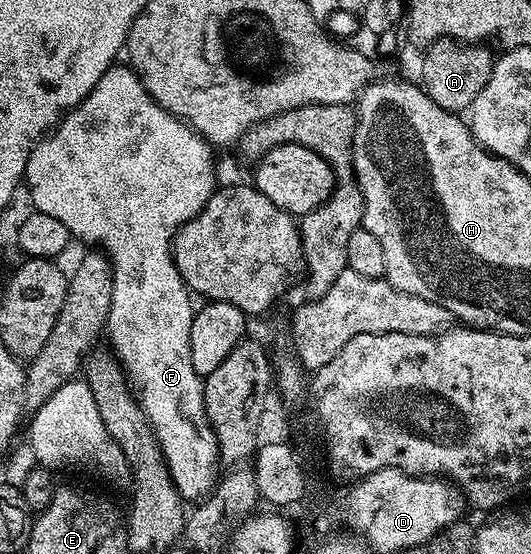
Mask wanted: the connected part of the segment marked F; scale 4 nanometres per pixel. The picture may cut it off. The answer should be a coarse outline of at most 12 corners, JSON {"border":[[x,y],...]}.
{"border":[[113,66],[31,207],[112,266],[106,338],[186,502],[222,472],[176,231],[213,145]]}

